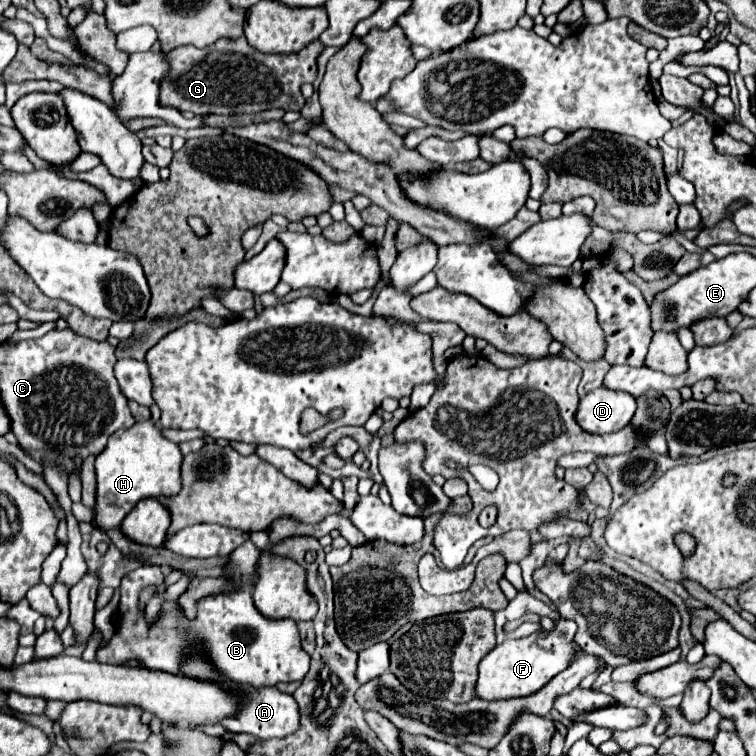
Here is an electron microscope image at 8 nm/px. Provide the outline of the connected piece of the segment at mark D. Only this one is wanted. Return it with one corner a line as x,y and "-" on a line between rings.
596,388
586,394
576,410
580,428
592,434
610,434
626,428
634,416
636,400
626,392

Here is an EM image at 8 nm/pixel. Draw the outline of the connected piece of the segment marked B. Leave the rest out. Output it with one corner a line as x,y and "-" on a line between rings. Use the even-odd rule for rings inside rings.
250,540
244,546
236,548
236,552
232,552
228,556
228,562
224,566
226,568
226,582
234,584
236,590
200,598
194,620
184,616
178,600
166,600
166,602
162,602
162,610
160,610
158,618
148,622
144,618
146,610
140,606
140,592
144,588
148,588
148,586
154,586
156,588
154,596
166,594
164,576
160,572
160,566
150,566
150,564
144,564
144,566
128,572
128,576
124,576
124,580
120,584
118,624
114,626
112,638
104,646
100,646
96,650
96,660
106,662
106,664
126,664
130,660
136,660
136,662
140,662
140,664
144,664
148,668
156,668
156,670
164,670
164,672
178,672
180,666
184,664
184,660
192,652
198,650
198,652
204,654
206,662
212,664
216,668
216,672
220,676
224,676
226,680
230,680
230,682
262,688
262,686
276,686
278,682
302,680
308,674
310,656
302,650
300,632
298,632
296,622
294,620
264,620
264,616
260,616
260,612
256,612
256,606
252,604
252,584
254,584
254,570
256,570
258,556
260,556
260,550

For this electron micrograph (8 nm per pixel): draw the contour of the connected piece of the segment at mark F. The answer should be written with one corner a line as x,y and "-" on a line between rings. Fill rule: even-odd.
560,618
556,622
554,632
540,632
520,640
506,640
498,644
492,652
488,652
478,668
478,682
476,682
476,698
482,700
502,700
502,698
518,698
530,696
538,692
544,684
548,684
558,672
570,666
574,656
574,634
576,622

